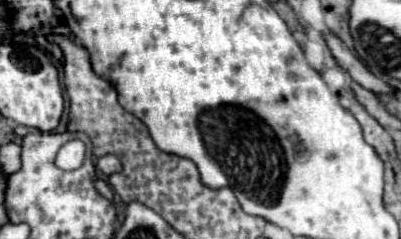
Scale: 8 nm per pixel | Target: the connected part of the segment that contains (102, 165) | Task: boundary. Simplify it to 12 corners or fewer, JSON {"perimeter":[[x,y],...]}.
{"perimeter":[[114,154],[98,158],[96,168],[104,174],[122,170],[120,160]]}

